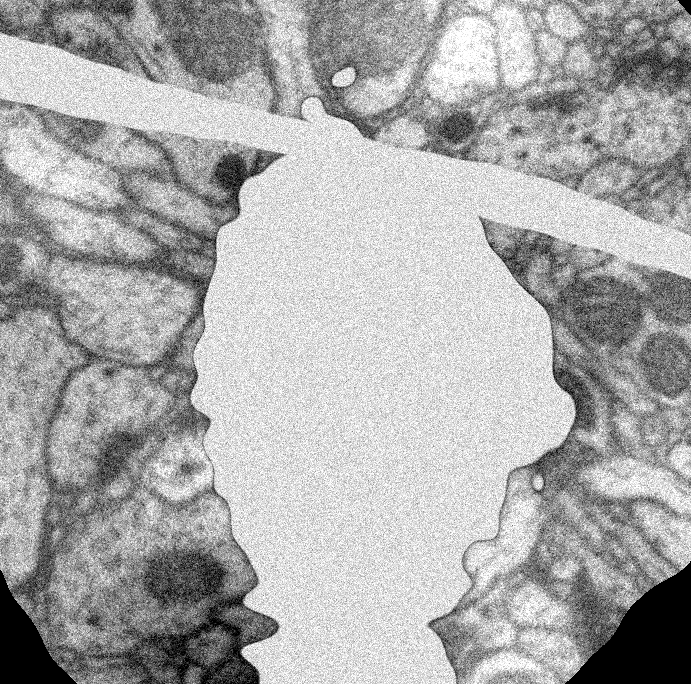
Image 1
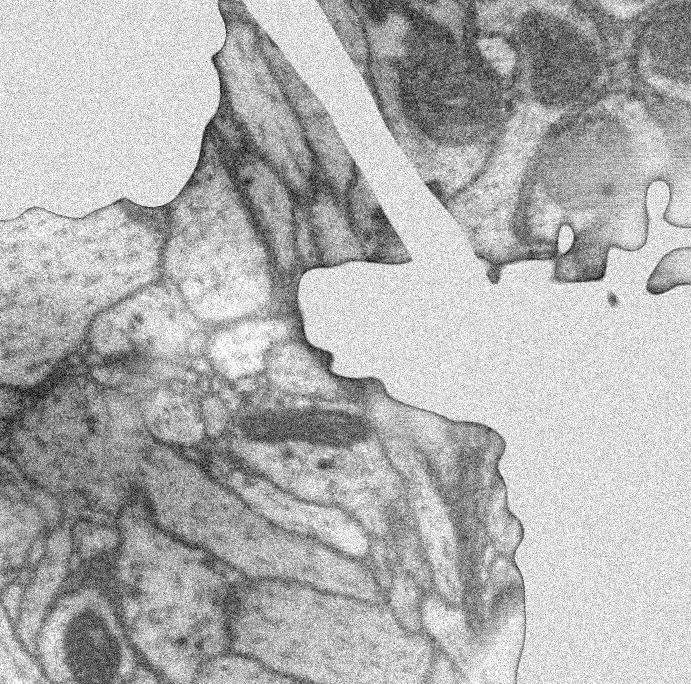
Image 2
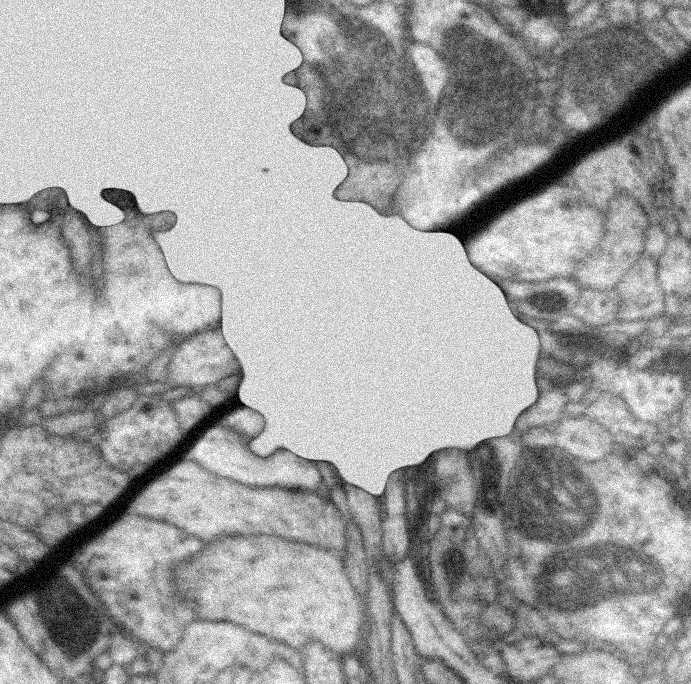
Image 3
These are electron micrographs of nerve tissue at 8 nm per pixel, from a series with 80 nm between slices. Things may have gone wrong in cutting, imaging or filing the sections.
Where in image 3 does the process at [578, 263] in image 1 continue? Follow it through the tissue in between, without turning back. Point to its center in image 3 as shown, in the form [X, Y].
[583, 436]

